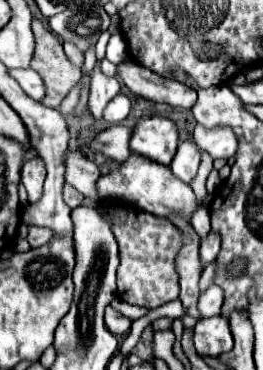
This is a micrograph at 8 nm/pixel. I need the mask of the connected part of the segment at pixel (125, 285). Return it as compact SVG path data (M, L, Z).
M102 205L112 223L112 233L120 247L120 267L118 267L118 295L130 305L140 305L146 309L156 309L168 301L178 299L178 273L176 255L182 247L182 233L162 217L154 217L146 211L134 207L112 207Z

